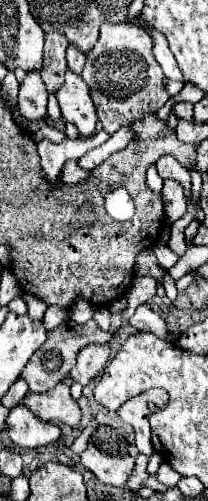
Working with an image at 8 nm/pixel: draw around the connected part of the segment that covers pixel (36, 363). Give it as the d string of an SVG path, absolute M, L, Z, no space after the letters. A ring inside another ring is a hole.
M68 320L68 322L60 324L56 330L48 332L48 338L42 344L42 348L38 348L38 352L34 352L34 356L26 364L26 368L22 372L22 380L28 384L30 392L36 392L36 394L46 392L70 374L70 370L76 366L76 356L78 356L80 348L84 348L88 344L110 344L112 338L114 338L114 334L100 330L94 320L88 320L86 324L76 324L76 322Z

